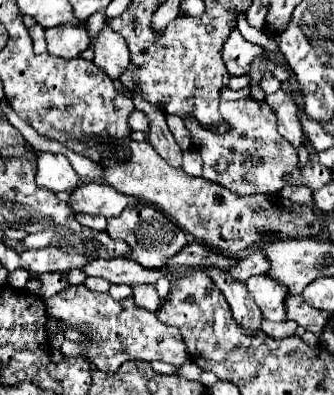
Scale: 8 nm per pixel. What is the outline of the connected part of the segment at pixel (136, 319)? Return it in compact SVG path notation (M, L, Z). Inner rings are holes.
M80 285L46 299L46 309L48 315L66 321L70 327L88 337L88 341L82 343L86 349L84 355L96 369L104 373L114 373L124 361L161 361L179 367L190 358L178 327L164 325L154 313L136 307L132 295L124 301L116 301L108 293L94 293ZM84 325L88 325L90 331L80 329Z

